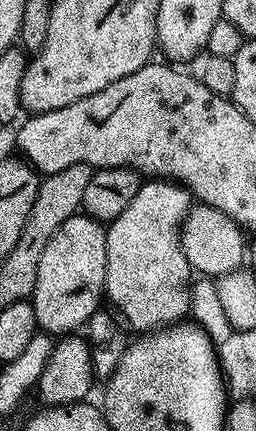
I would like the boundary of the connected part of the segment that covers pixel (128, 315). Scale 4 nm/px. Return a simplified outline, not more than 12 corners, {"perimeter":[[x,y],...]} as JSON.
{"perimeter":[[141,183],[107,225],[106,296],[136,334],[181,323],[194,196]]}

